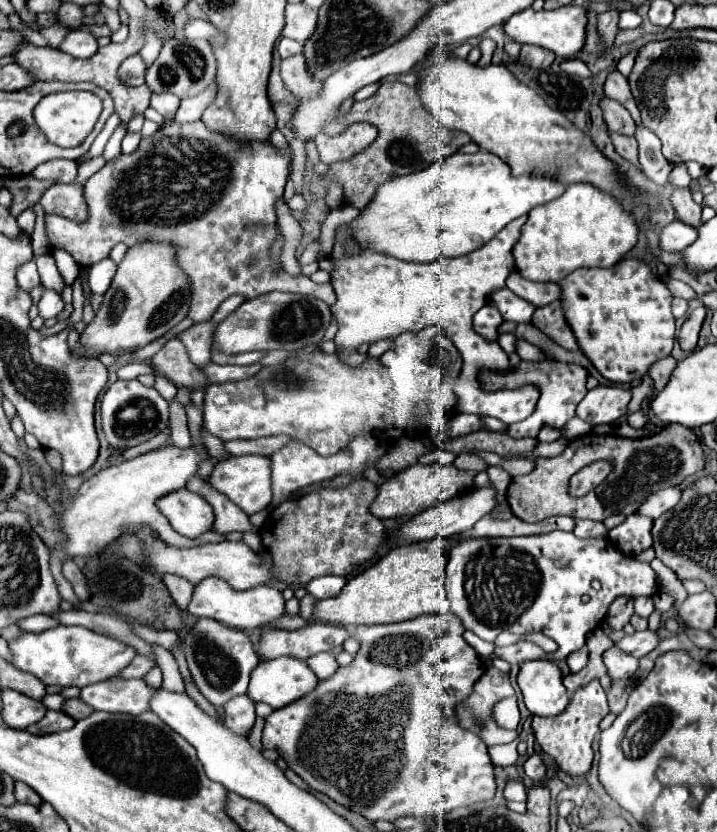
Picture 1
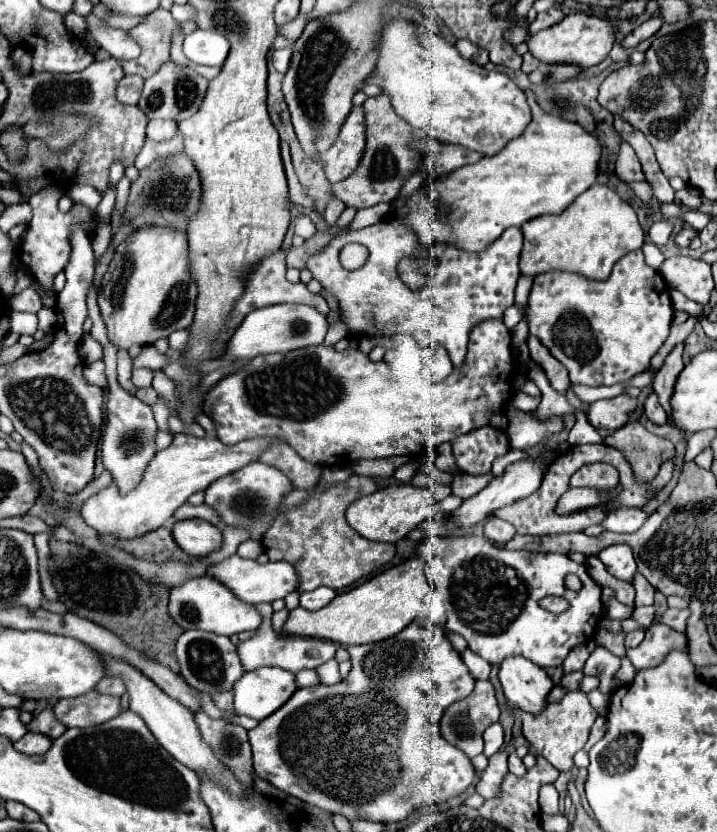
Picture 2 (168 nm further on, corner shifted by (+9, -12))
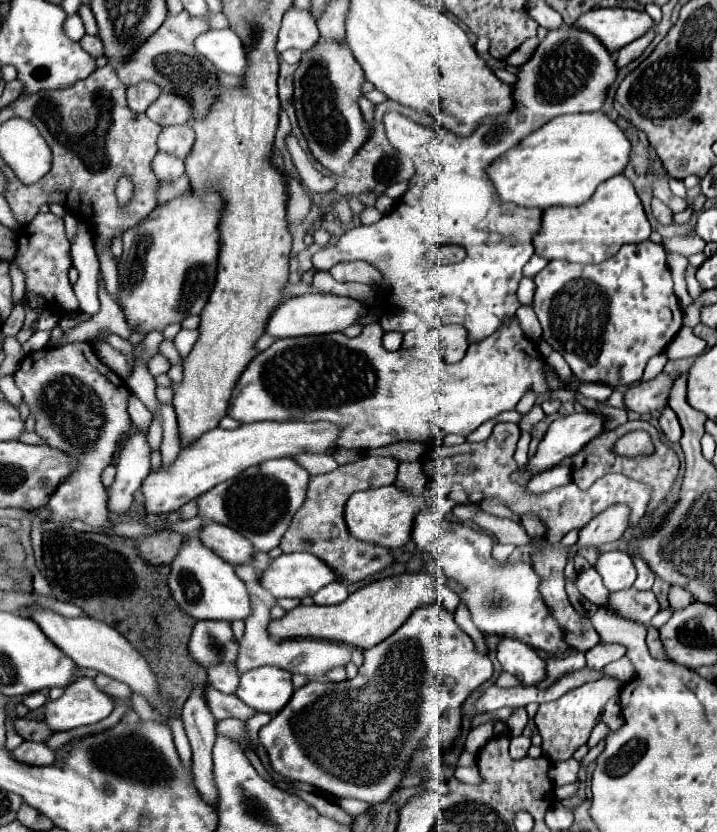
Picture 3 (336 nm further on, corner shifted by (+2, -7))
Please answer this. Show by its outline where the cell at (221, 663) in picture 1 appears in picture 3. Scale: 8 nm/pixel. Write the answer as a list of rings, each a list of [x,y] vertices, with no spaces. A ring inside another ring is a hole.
[[[196,622],[192,636],[188,640],[188,652],[196,664],[208,670],[220,662],[236,664],[238,642],[232,634],[230,624],[226,622]]]

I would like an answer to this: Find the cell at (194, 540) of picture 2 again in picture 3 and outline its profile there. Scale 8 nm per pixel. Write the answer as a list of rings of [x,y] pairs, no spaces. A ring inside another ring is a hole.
[[[206,522],[198,530],[198,538],[206,548],[210,548],[220,558],[224,558],[228,564],[234,564],[234,566],[250,562],[250,558],[254,554],[252,544],[244,536],[240,536],[236,530],[224,526],[224,524]]]

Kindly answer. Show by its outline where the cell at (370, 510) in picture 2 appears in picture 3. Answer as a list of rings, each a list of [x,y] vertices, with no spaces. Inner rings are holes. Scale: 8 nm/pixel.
[[[392,484],[392,486],[382,486],[376,490],[362,490],[352,494],[344,508],[344,520],[352,536],[396,550],[410,540],[414,518],[424,508],[426,508],[426,498],[412,496],[410,492]]]

